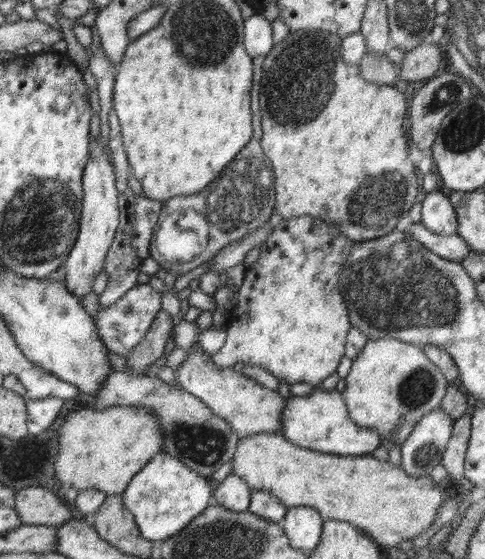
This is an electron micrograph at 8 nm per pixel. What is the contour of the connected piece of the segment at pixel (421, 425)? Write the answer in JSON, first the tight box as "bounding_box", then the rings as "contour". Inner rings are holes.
{"bounding_box":[400,408,453,477],"contour":[[[440,408],[420,418],[400,447],[400,467],[413,477],[429,475],[441,464],[452,430],[453,421]]]}

